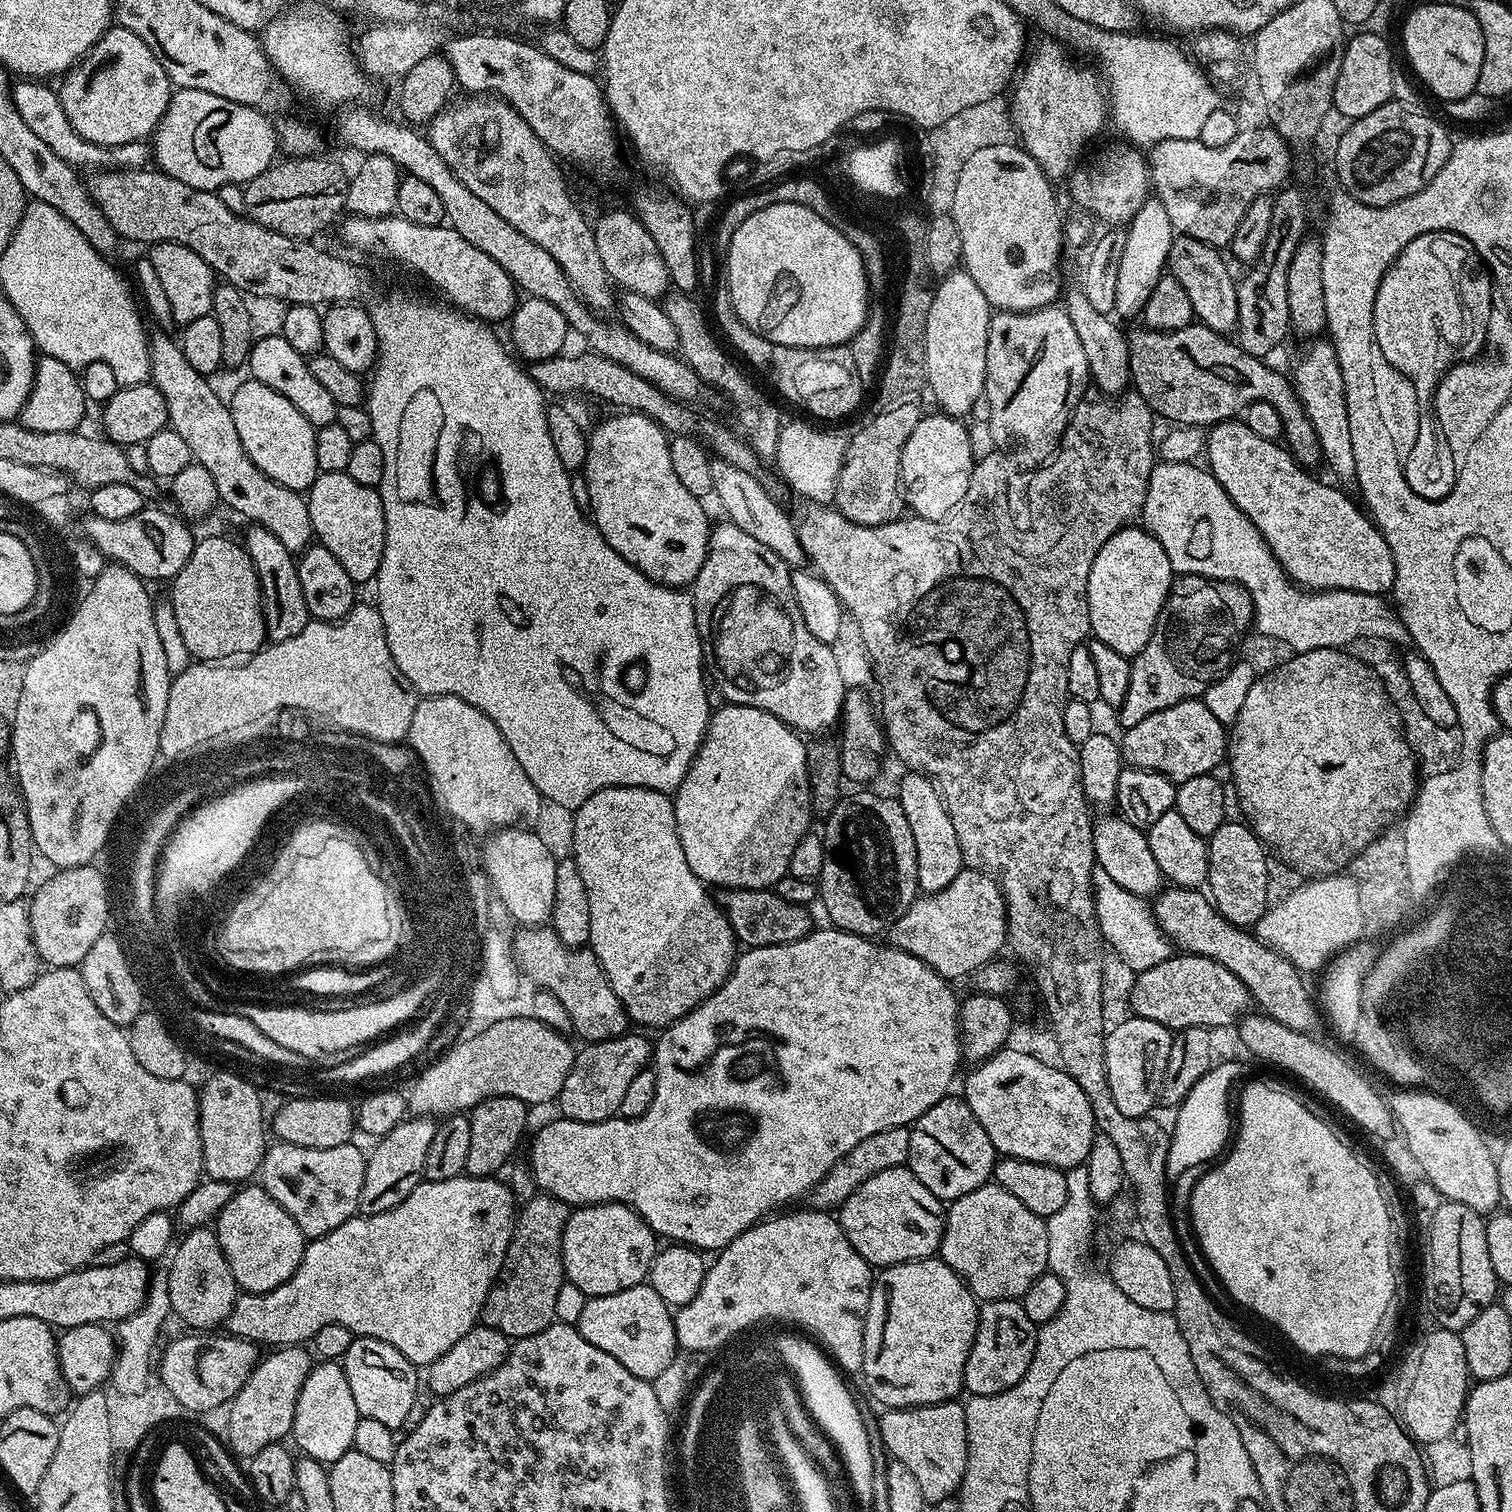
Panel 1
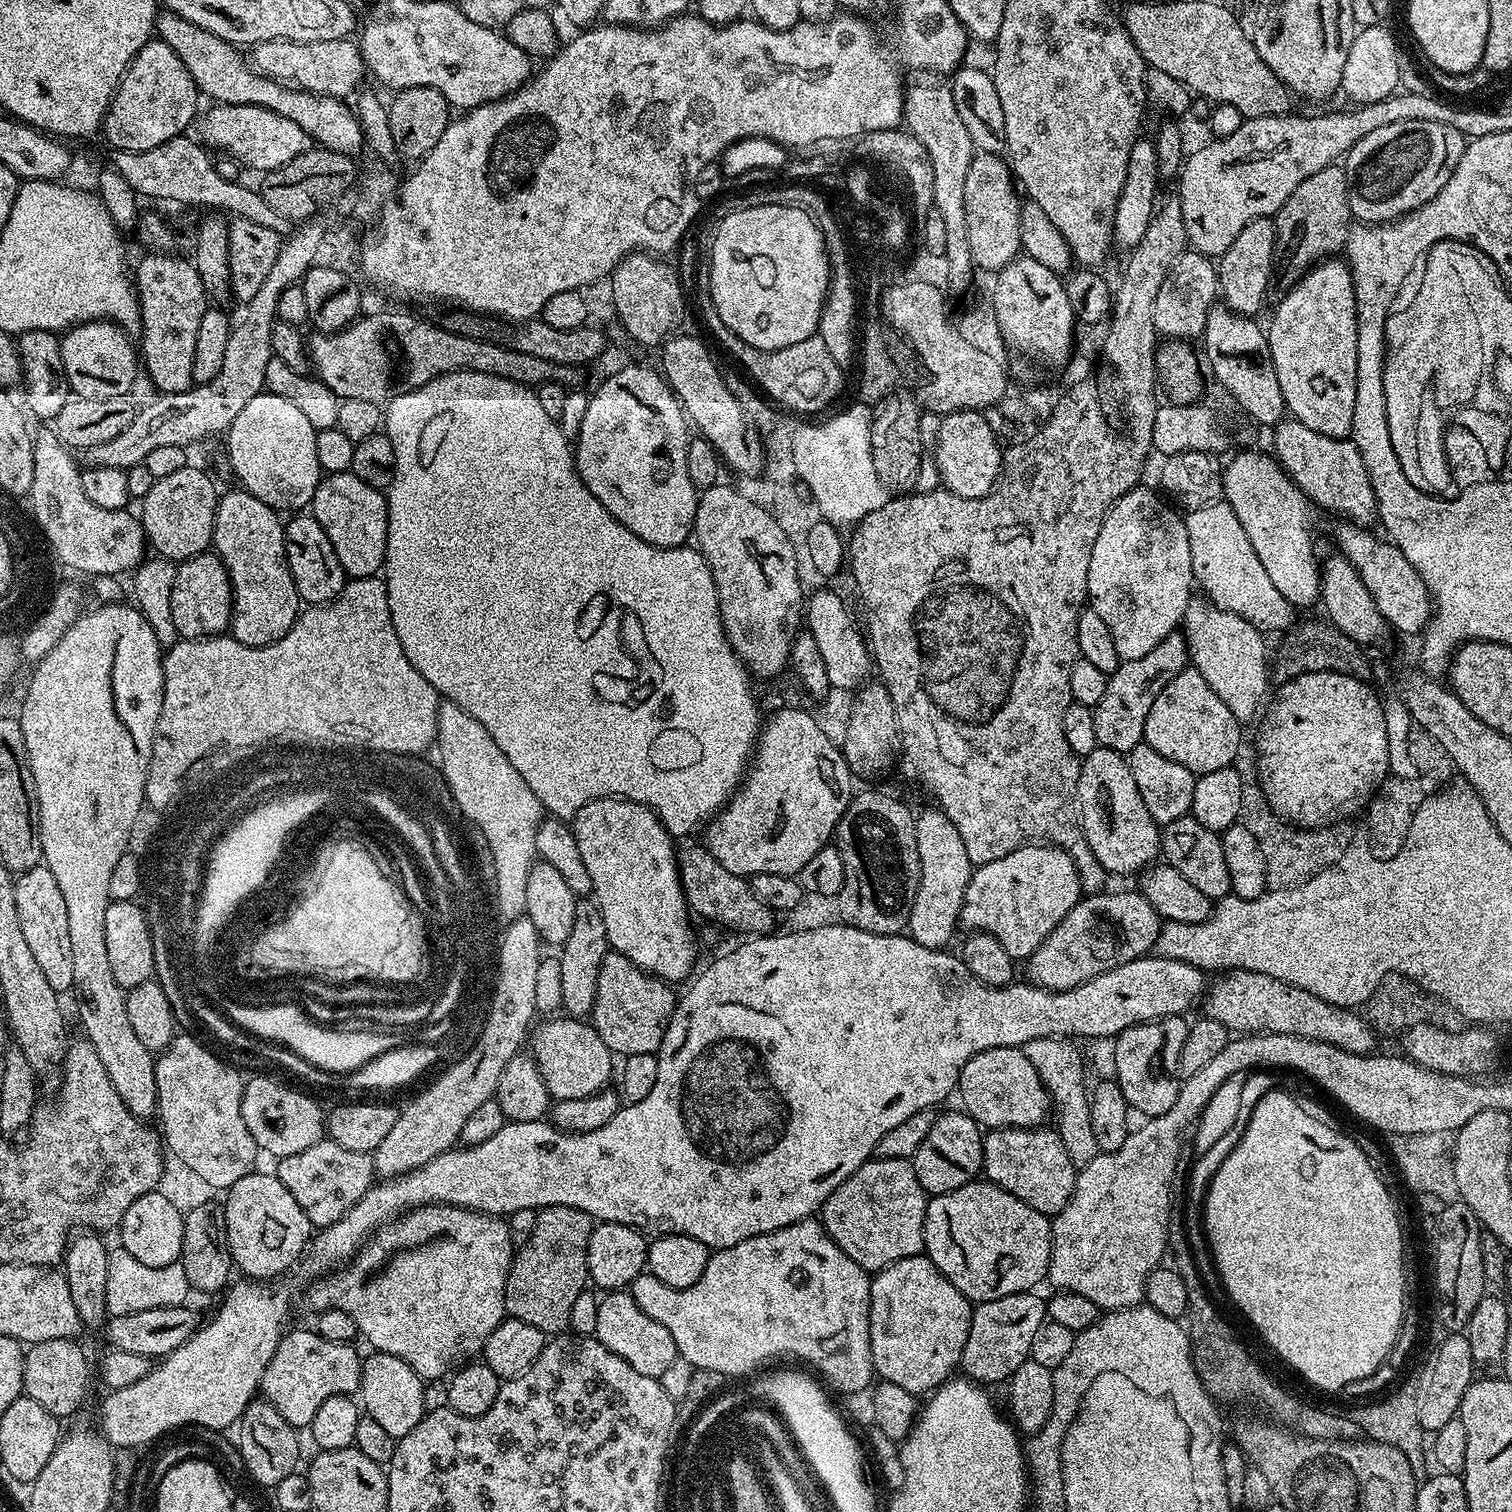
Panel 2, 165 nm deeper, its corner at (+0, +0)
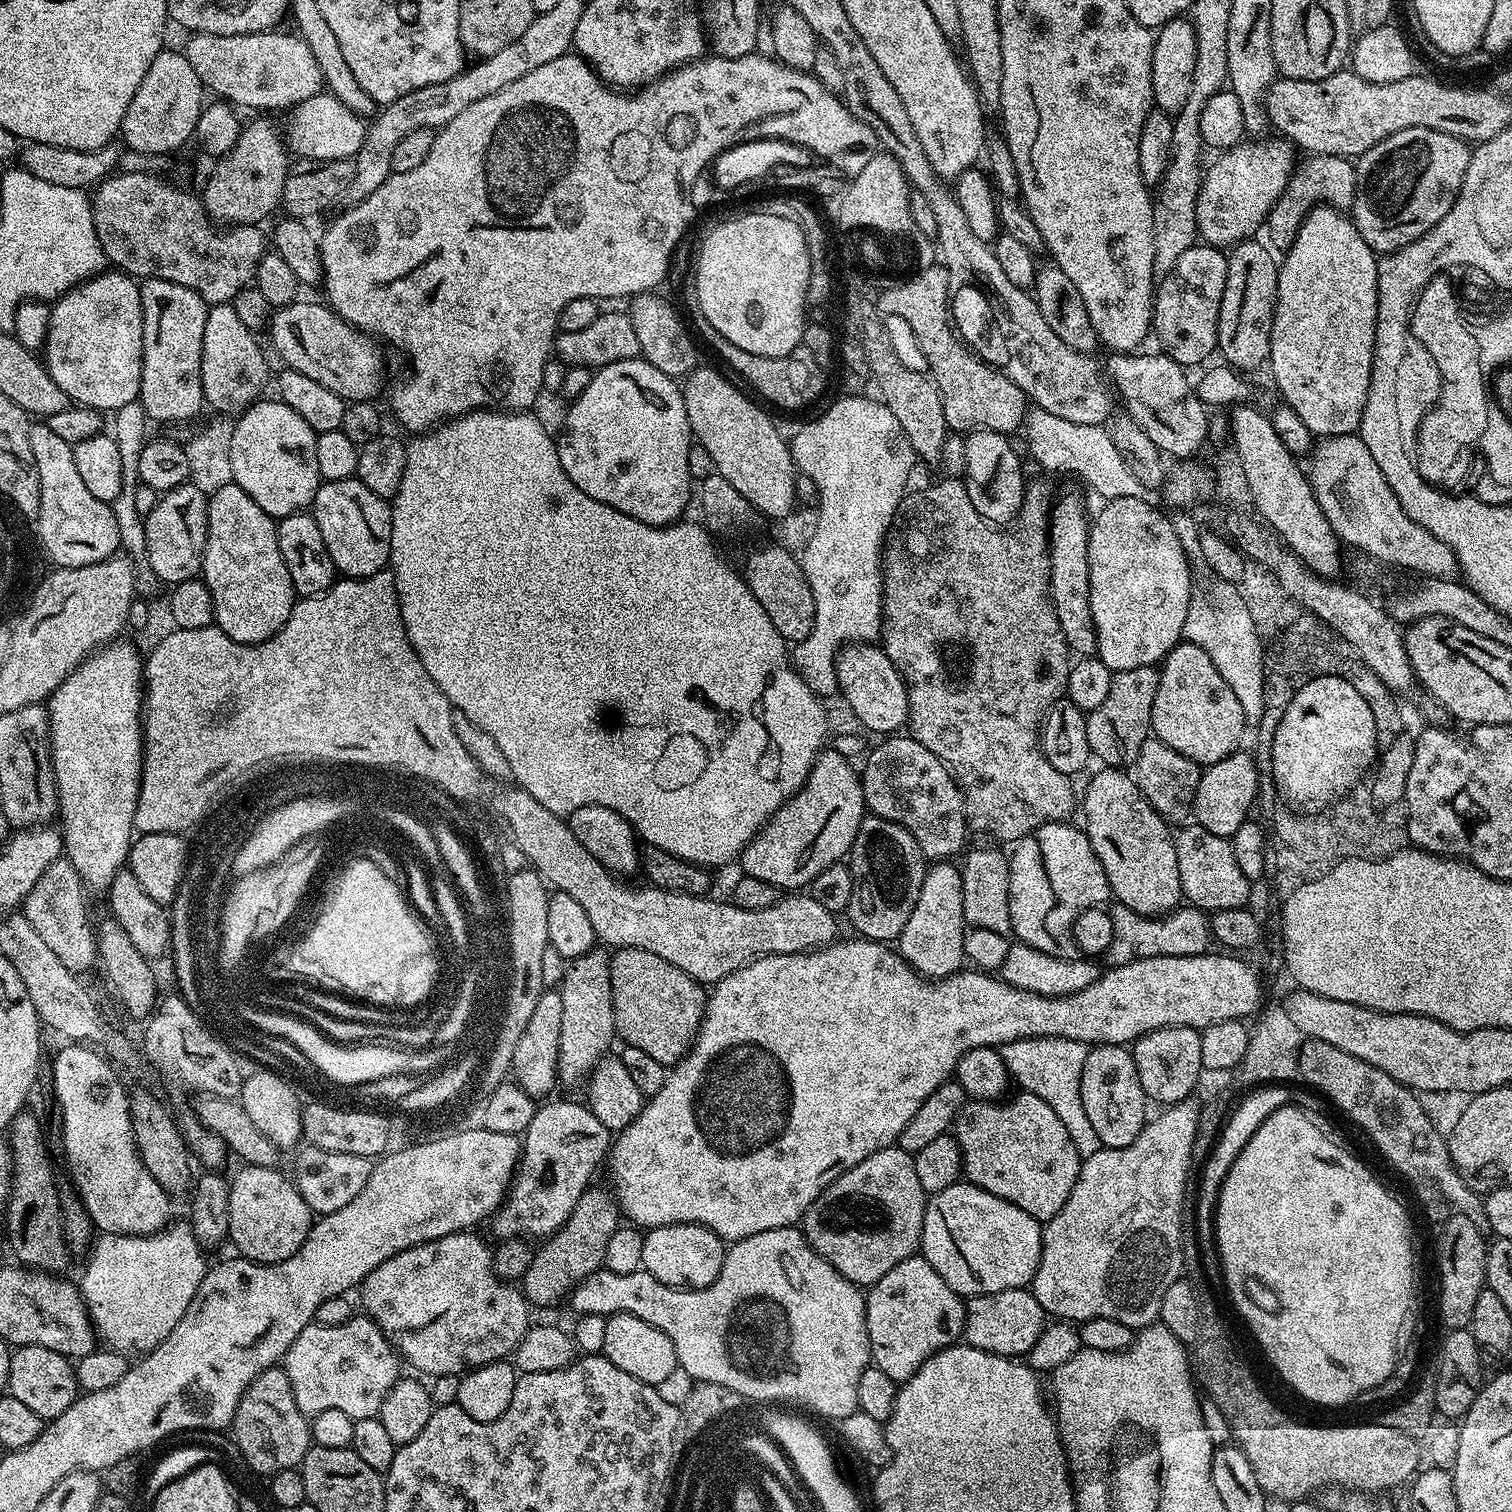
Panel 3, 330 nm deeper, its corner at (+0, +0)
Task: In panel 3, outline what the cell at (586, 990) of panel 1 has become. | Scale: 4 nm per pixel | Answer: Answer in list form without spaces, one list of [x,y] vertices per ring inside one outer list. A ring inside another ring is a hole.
[[[617,948],[610,956],[610,990],[616,1034],[627,1047],[643,1050],[665,1066],[684,1057],[704,1020],[705,985],[692,980],[678,966],[670,966],[666,958],[650,954],[650,950]]]

